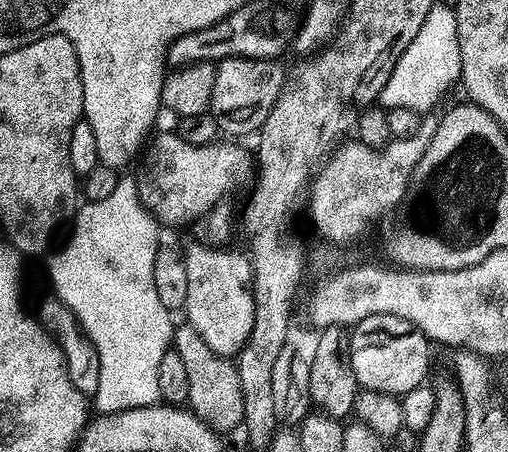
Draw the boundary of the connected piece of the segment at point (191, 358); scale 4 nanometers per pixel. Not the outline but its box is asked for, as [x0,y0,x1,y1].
[173,326,243,434]

